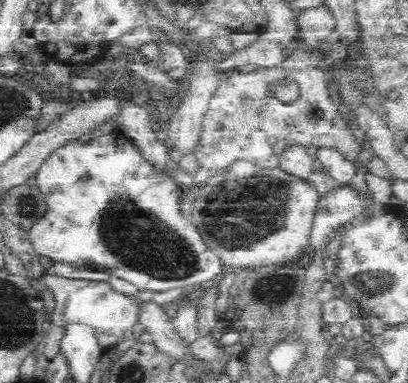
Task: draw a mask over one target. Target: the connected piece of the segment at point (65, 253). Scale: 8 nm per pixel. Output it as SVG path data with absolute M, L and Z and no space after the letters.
M95 136L91 140L86 141L69 141L57 147L48 156L48 159L41 164L40 170L35 176L36 187L44 197L47 211L44 217L42 217L42 220L34 225L29 234L29 239L35 252L40 256L48 257L53 262L85 268L96 273L103 273L108 278L111 276L120 277L120 279L132 283L134 287L148 289L148 291L168 291L168 289L180 287L180 285L195 285L195 287L198 287L202 281L219 279L226 270L221 265L220 260L216 258L216 255L206 249L200 235L196 232L196 227L192 226L186 213L181 213L184 204L178 198L178 184L169 177L169 174L164 176L154 172L152 167L148 166L148 162L142 159L140 152L133 145L130 145L130 141L126 141L126 138L120 138L118 141L114 139L114 143L116 143L116 149L114 151L110 151L110 143L108 143L108 147L104 147L104 145L100 145L100 141L102 139Z

